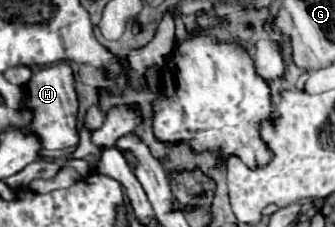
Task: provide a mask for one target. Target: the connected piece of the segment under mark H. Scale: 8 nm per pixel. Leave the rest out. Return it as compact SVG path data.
M61 61L39 67L39 71L33 73L33 77L29 79L25 91L27 91L25 107L31 109L31 123L23 131L37 135L43 151L59 151L59 149L75 147L79 143L79 133L77 133L79 97L75 91L75 77L71 65L67 61Z

